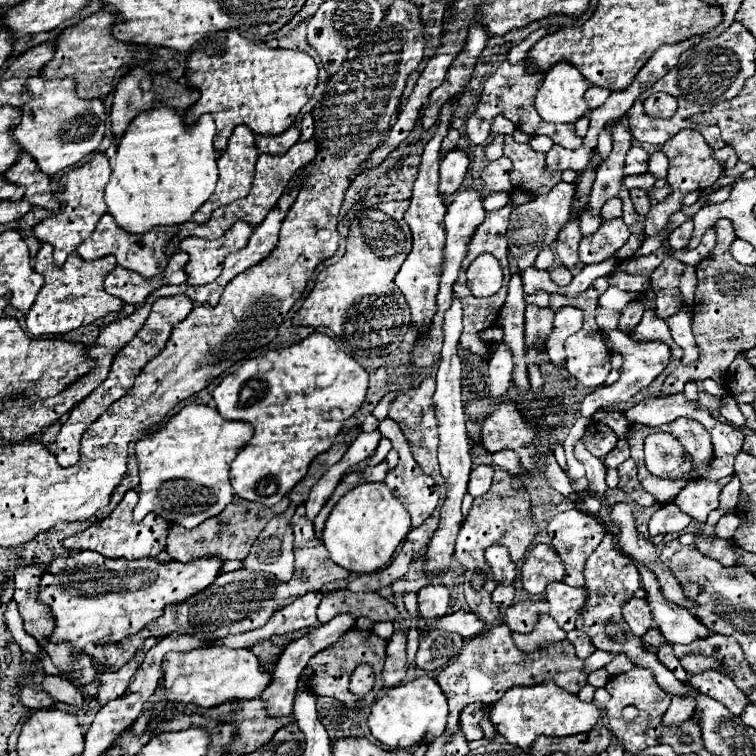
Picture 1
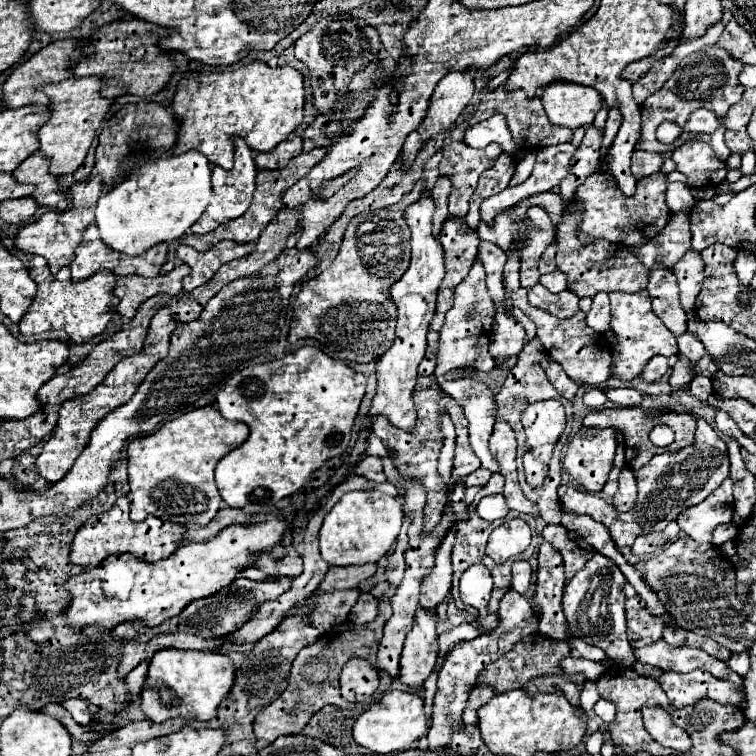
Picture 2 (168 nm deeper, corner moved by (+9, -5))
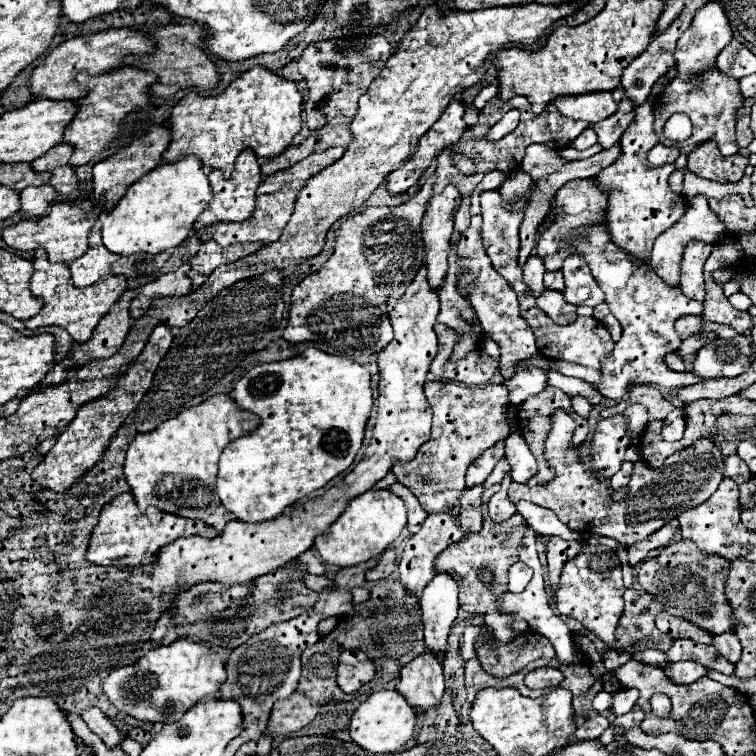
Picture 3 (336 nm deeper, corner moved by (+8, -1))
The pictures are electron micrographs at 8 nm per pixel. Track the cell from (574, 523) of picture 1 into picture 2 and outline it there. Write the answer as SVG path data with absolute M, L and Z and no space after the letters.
M547 524L543 530L543 538L547 538L563 554L567 580L585 566L585 562L587 562L587 558L591 558L591 554L595 554L595 548L589 542L585 542L583 538L579 538L579 534L567 530L563 526Z

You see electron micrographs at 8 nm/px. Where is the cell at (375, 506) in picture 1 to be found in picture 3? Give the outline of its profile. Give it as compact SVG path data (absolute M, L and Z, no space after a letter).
M372 488L350 500L340 518L328 528L326 534L320 536L320 540L316 540L314 546L328 564L336 564L340 568L356 566L390 548L390 544L400 536L404 526L406 526L406 506L402 498L394 496L388 490Z

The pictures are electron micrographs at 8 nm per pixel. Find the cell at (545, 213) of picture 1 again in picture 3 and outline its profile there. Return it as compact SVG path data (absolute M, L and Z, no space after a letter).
M530 256L526 266L524 266L524 282L532 290L534 296L540 296L540 292L544 290L544 282L542 282L544 272L546 272L546 268L544 268L542 258L540 256Z

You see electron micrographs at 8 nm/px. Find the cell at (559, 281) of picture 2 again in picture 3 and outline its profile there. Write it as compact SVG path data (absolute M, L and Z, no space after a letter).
M558 270L558 272L546 272L544 274L544 286L550 288L550 290L564 290L562 270Z

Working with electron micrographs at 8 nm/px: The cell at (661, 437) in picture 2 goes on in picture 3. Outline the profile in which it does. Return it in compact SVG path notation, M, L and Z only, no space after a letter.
M676 408L672 414L668 414L668 418L664 420L664 426L662 426L662 432L660 436L666 440L666 442L676 442L680 440L684 434L684 412L680 408Z

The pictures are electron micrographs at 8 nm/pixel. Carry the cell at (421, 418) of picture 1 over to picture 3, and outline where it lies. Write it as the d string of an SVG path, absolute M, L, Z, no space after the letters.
M432 380L424 384L424 394L432 408L432 436L422 444L410 462L396 462L392 472L420 500L426 512L458 514L458 496L464 490L466 468L490 446L510 434L506 420L508 390L498 384L464 386L456 382Z

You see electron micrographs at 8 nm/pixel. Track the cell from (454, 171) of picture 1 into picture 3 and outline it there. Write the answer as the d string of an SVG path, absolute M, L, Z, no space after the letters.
M448 184L440 194L434 194L428 202L422 218L422 240L426 244L428 282L432 288L440 288L448 266L448 246L454 230L454 210L460 204L456 186Z

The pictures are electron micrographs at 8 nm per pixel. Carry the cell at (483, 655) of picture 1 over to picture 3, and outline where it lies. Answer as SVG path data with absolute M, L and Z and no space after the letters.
M524 632L518 634L512 642L496 646L496 650L484 650L480 646L480 664L482 668L498 678L510 676L526 668L532 660L538 658L554 658L554 648L538 632Z

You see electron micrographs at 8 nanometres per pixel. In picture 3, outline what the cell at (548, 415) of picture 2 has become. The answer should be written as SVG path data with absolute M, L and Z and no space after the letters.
M562 408L550 414L550 430L544 440L544 458L556 472L552 482L538 484L534 488L528 488L524 484L512 484L508 488L508 498L512 502L530 500L544 508L550 508L572 530L610 536L622 546L632 546L652 532L660 530L672 518L680 516L680 512L706 502L724 478L724 456L720 444L712 438L700 438L686 450L674 452L662 468L650 468L642 460L634 462L634 472L628 484L628 498L624 500L624 504L614 504L610 498L612 490L602 486L594 478L594 474L590 474L590 470L579 459L578 449L568 448L574 424L574 420Z

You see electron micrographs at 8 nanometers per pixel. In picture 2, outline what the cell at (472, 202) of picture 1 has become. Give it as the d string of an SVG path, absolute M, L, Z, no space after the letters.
M449 218L443 226L439 242L445 252L445 278L437 296L437 312L431 320L433 330L441 330L447 310L453 306L453 290L463 282L477 258L479 236L463 220Z

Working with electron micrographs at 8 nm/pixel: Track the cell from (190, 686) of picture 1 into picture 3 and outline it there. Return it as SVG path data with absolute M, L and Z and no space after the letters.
M176 640L166 646L156 646L132 666L112 670L104 680L104 694L108 694L108 700L118 710L138 720L168 724L180 720L202 698L218 694L224 678L226 668L216 652L192 640Z

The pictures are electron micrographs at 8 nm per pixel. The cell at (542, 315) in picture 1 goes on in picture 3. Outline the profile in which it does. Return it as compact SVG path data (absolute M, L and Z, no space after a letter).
M548 386L540 394L534 394L528 400L524 400L518 408L518 414L516 414L518 430L524 436L530 452L534 454L534 458L538 462L538 472L526 482L526 486L536 486L540 482L550 482L554 478L552 470L544 462L542 444L544 444L544 434L548 434L548 414L552 410L556 410L556 406L564 408L578 424L582 424L582 426L586 424L584 418L574 414L574 410L570 406L570 396L564 394L562 390L548 388Z

